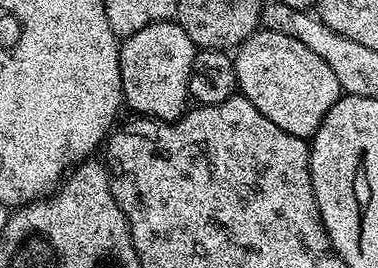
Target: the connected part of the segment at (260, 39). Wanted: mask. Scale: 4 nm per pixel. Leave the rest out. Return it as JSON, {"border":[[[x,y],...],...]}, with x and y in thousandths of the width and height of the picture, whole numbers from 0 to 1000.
{"border":[[[680,112],[622,183],[619,220],[632,354],[672,381],[672,396],[683,396],[725,470],[757,485],[757,500],[833,507],[862,425],[902,366],[884,261],[873,261],[831,187],[799,172],[788,142],[767,142],[767,127]]]}

